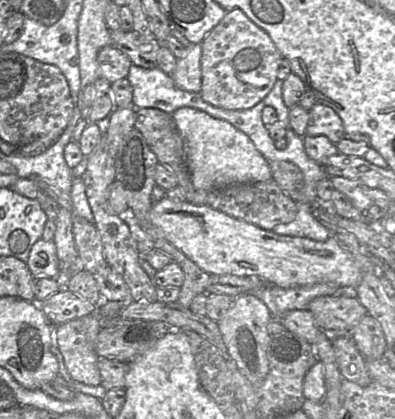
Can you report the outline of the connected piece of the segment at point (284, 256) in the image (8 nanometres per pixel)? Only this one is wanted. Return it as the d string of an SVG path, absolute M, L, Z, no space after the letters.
M167 197L152 205L150 223L160 229L172 245L211 275L257 276L264 282L281 288L334 283L344 292L353 291L363 275L357 262L340 246L332 233L327 240L322 242L305 237L279 235L270 230L261 229L252 223L236 219L208 205L197 205L188 201L176 202Z

